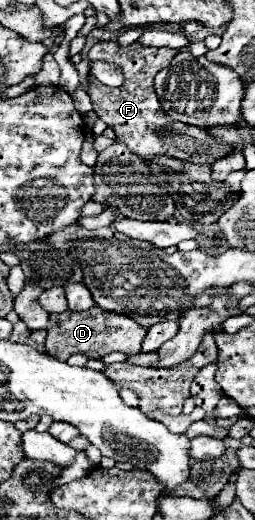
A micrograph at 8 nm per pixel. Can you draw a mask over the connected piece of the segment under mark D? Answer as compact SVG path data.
M98 306L84 310L84 312L60 312L50 314L48 322L48 338L46 338L46 350L56 356L58 360L68 360L72 354L86 354L90 358L102 358L110 352L124 352L128 356L140 352L140 344L146 336L146 328L136 324L130 316L124 314L112 314L104 312Z

